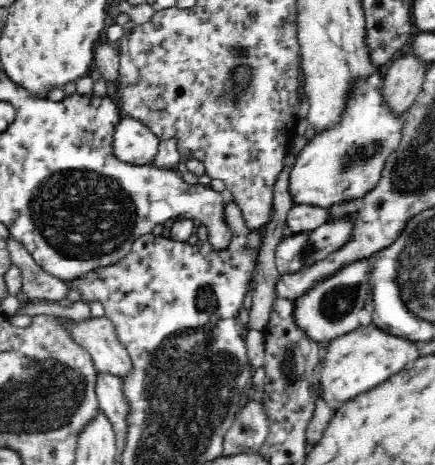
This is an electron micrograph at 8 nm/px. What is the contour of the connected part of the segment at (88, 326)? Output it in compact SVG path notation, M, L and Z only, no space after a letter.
M106 316L75 321L72 335L90 352L98 373L126 380L135 371L130 354L120 344L114 325Z

